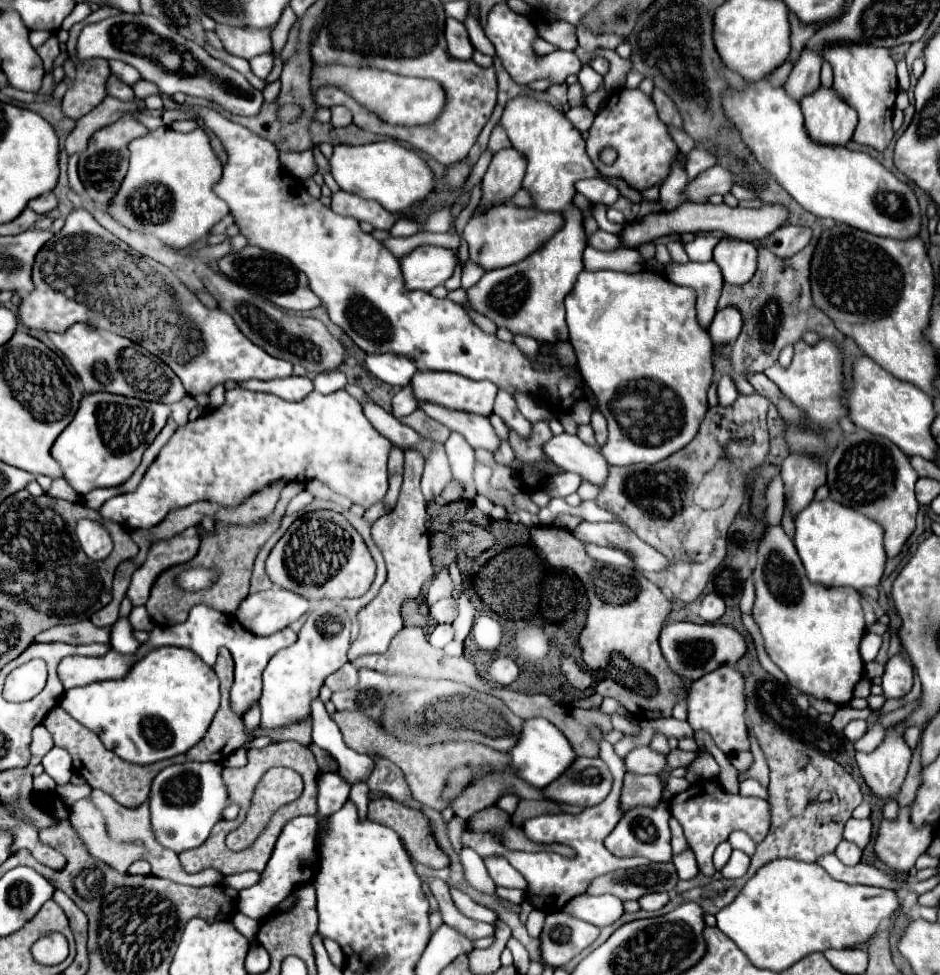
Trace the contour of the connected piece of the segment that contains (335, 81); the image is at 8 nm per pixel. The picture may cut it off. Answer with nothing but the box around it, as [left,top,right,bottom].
[310,65,444,127]

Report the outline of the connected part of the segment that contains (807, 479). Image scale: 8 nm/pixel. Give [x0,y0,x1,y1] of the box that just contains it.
[780,455,826,519]

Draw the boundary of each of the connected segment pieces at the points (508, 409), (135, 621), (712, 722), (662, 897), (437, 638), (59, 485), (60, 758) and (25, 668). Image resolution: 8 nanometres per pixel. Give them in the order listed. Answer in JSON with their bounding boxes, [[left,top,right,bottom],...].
[[494,391,532,437],[130,607,154,631],[688,665,748,755],[638,893,668,911],[428,623,456,648],[48,479,82,501],[42,747,72,785],[3,660,47,702]]

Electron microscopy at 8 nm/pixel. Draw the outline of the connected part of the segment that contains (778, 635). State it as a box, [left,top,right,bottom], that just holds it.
[754,525,866,707]

